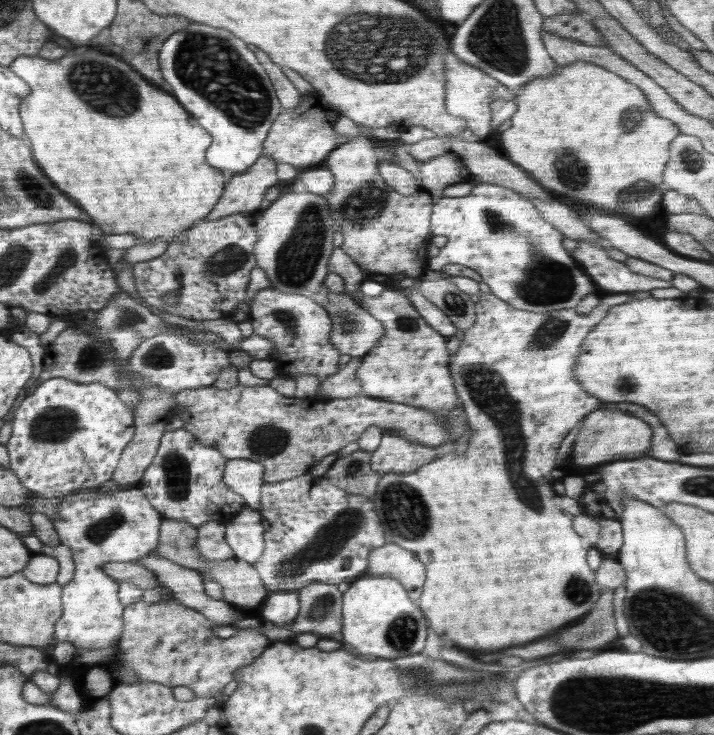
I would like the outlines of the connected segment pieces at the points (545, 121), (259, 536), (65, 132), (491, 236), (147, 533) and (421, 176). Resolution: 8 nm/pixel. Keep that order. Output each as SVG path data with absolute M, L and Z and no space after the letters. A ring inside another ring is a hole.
M577 60L568 66L560 67L560 72L556 72L550 78L536 78L530 80L528 84L524 84L520 92L516 92L514 102L516 103L516 110L510 118L512 126L503 131L501 135L501 146L503 154L506 158L512 161L515 165L523 168L527 174L536 182L540 183L548 190L554 190L552 195L564 196L570 200L576 200L589 207L598 207L603 213L618 215L622 218L644 218L650 216L657 208L659 202L662 200L662 195L666 191L663 184L663 172L669 160L669 150L671 142L681 133L680 129L671 120L662 118L654 112L650 101L646 98L640 88L627 82L624 78L617 76L614 72L610 72L601 66L592 64L591 62L584 62Z
M246 506L242 508L240 514L233 521L225 524L225 539L230 549L234 551L234 558L244 560L250 565L254 565L264 553L265 542L263 533L260 513Z
M88 46L69 47L69 52L64 58L58 60L46 60L36 56L18 56L9 64L9 70L14 72L18 78L28 84L30 93L28 93L20 103L19 115L23 122L23 132L25 139L30 140L34 158L42 172L48 176L56 188L68 194L78 206L86 212L86 219L90 221L95 229L103 234L133 234L137 236L141 243L154 243L165 240L167 246L174 241L183 241L185 236L183 232L187 231L196 221L202 221L203 218L215 207L223 191L223 185L227 181L226 174L212 168L206 161L206 152L211 146L211 136L202 128L197 120L183 108L173 95L166 93L152 84L148 84L138 72L122 59L114 51L114 56L102 54L98 50L92 50Z
M473 181L473 189L468 196L440 198L431 208L429 229L432 236L445 236L447 243L437 256L428 258L428 269L440 271L447 264L461 264L471 268L480 273L492 295L518 310L539 313L566 310L579 304L588 292L594 292L592 280L562 246L564 234L544 220L528 198L508 187Z
M139 485L120 490L116 493L96 493L93 490L76 491L62 498L62 503L56 507L58 519L51 520L54 524L60 544L70 546L75 573L72 580L61 586L61 603L63 611L56 622L56 634L53 644L71 642L76 648L96 650L110 648L119 644L123 632L123 610L125 606L119 601L119 581L108 576L102 567L112 562L138 561L144 556L151 555L159 544L160 524L164 520L148 502Z
M449 152L422 162L420 171L414 176L419 180L422 190L430 190L432 198L440 198L444 188L459 182L460 169L458 158Z

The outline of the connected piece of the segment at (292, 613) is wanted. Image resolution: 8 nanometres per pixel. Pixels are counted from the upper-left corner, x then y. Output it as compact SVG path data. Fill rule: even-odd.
M296 591L268 592L261 604L259 616L280 628L290 628L296 624L300 610L299 596Z

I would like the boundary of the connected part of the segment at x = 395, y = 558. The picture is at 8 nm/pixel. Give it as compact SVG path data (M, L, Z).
M388 542L370 552L367 572L372 576L384 574L396 578L408 592L410 600L420 598L422 584L426 578L424 564L420 564L420 560L412 552Z

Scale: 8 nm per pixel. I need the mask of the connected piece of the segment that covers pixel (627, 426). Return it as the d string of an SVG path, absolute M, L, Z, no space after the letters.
M608 409L593 410L582 421L582 427L571 451L572 465L592 466L592 464L612 463L618 460L632 460L648 456L651 445L652 428L641 418L624 412Z

